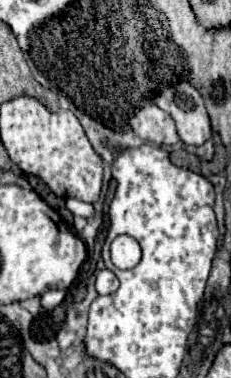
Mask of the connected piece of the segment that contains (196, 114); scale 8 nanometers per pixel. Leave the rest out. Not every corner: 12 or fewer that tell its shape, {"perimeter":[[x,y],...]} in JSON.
{"perimeter":[[175,83],[153,103],[175,119],[185,145],[211,139],[205,101]]}

